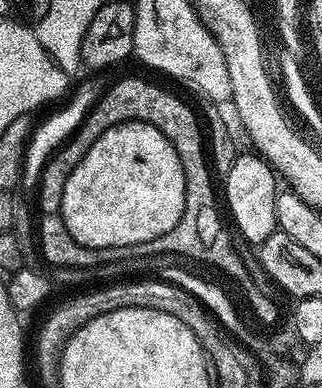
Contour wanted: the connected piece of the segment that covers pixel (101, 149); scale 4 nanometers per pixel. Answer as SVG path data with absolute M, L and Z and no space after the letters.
M123 121L122 124L114 125L108 131L104 131L104 135L100 135L100 139L96 139L96 143L92 143L88 155L84 155L84 159L80 159L80 167L76 167L76 171L72 171L72 175L68 175L68 183L64 187L62 196L60 216L62 222L68 227L72 239L84 248L105 250L128 247L130 244L148 243L150 240L156 239L157 236L172 231L172 227L176 227L176 223L180 223L185 198L184 171L180 167L180 155L176 155L172 143L168 143L168 139L164 139L164 135L160 135L160 131L156 131L156 127L152 127L147 121Z

